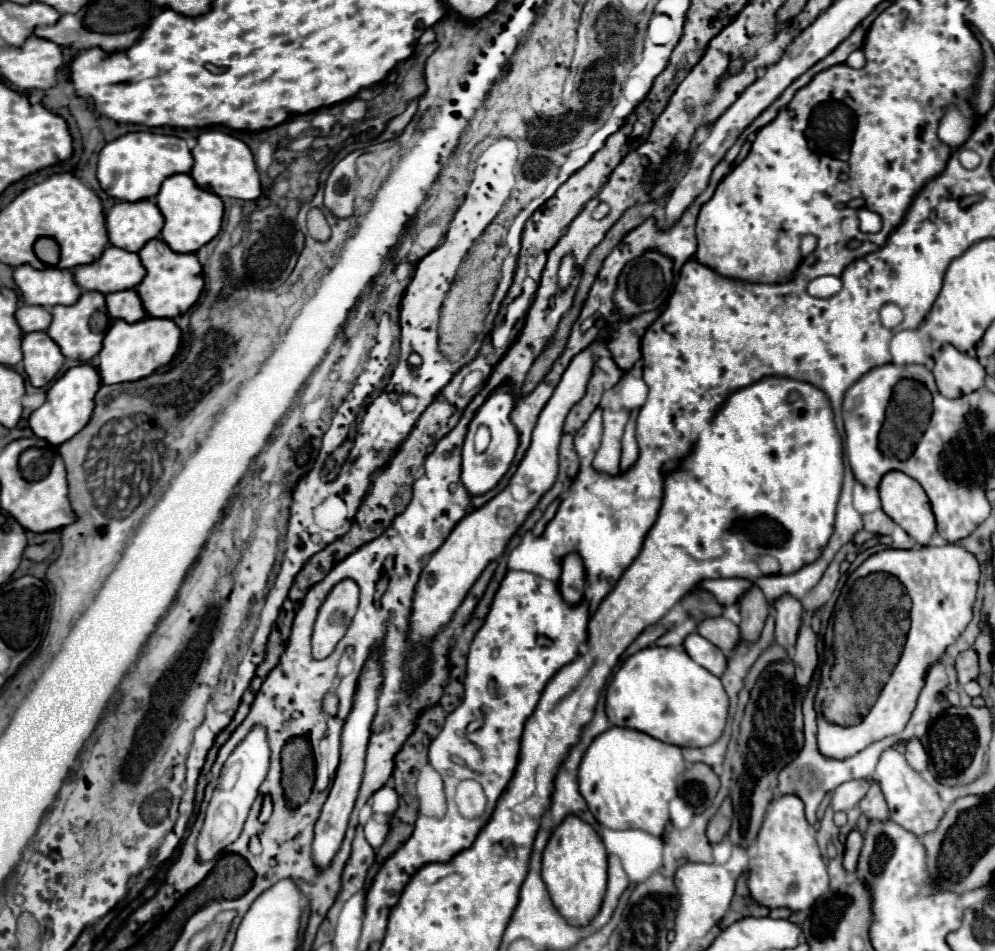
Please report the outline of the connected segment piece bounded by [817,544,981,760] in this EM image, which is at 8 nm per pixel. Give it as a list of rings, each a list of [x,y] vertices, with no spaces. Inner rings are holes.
[[[957,544],[945,546],[923,546],[919,550],[883,550],[869,556],[855,572],[848,575],[847,582],[842,588],[835,608],[842,608],[845,598],[853,583],[871,572],[887,572],[901,580],[907,588],[907,594],[913,602],[910,610],[910,628],[907,634],[907,644],[903,648],[903,656],[899,658],[891,678],[883,686],[877,702],[869,710],[869,714],[857,726],[841,728],[837,724],[829,724],[823,716],[817,718],[817,748],[825,758],[845,760],[855,756],[869,744],[883,740],[887,736],[901,734],[907,726],[915,706],[919,692],[925,686],[925,674],[935,664],[943,652],[961,636],[965,626],[973,618],[973,600],[977,594],[977,580],[979,580],[979,562],[971,556],[965,548]]]

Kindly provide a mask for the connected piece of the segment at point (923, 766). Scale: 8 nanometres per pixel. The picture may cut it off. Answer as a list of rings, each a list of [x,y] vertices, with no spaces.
[[[909,738],[907,740],[905,758],[917,772],[927,770],[927,754],[925,754],[925,750],[923,750],[923,746],[921,746],[921,742],[917,738]]]

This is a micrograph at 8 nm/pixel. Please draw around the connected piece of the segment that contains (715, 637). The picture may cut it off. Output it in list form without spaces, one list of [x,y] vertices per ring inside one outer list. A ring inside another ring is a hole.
[[[717,616],[717,618],[705,618],[703,622],[699,622],[699,628],[697,632],[707,638],[711,644],[715,644],[717,648],[721,648],[725,654],[731,654],[733,648],[739,644],[741,640],[741,634],[739,634],[739,628],[723,618],[723,616]]]

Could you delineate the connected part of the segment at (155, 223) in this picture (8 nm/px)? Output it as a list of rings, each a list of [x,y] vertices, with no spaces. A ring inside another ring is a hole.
[[[139,200],[135,204],[119,202],[115,204],[107,214],[107,232],[109,242],[117,248],[123,248],[127,252],[139,252],[149,240],[157,238],[163,228],[163,214],[159,212],[157,204],[153,200]]]

